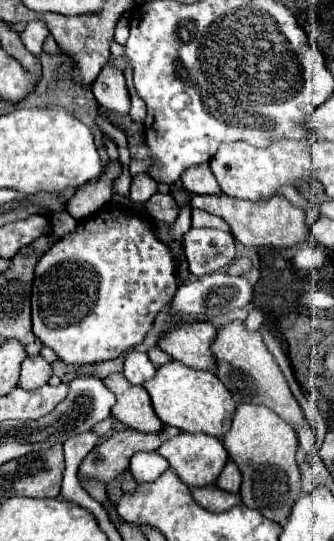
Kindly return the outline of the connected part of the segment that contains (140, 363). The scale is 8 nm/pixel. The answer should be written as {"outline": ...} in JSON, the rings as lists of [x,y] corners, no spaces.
{"outline":[[[126,351],[126,357],[124,357],[124,377],[134,383],[134,385],[140,385],[148,379],[154,377],[154,371],[156,367],[150,363],[148,355],[146,353],[140,353],[140,351]]]}

